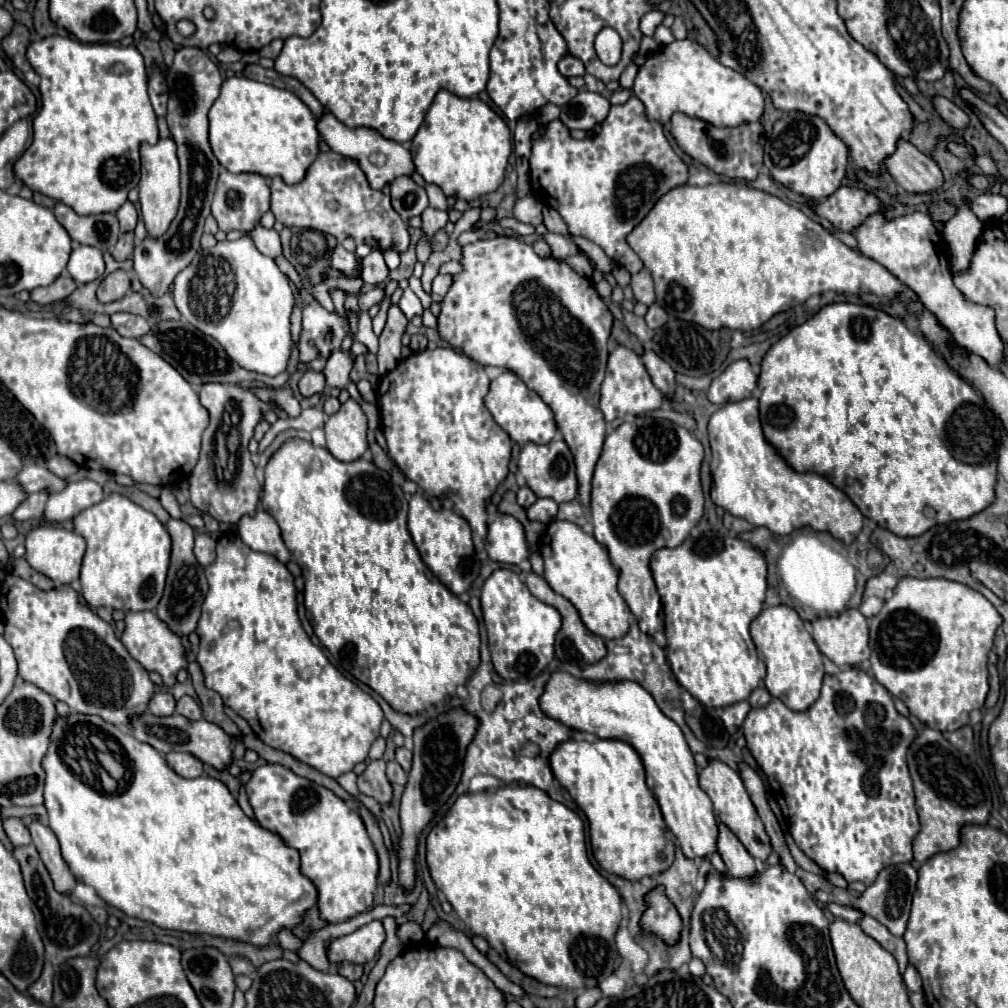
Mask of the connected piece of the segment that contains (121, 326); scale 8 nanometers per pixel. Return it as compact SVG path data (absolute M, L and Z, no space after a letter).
M129 312L113 314L111 324L121 336L127 336L127 338L141 338L143 334L149 332L149 322L137 314L129 314Z

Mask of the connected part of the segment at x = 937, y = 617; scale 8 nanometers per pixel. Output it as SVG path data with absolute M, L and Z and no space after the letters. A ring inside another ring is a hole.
M903 578L885 600L881 612L873 616L871 630L871 670L879 684L901 698L909 712L935 730L957 730L969 724L969 712L983 708L989 692L988 654L995 630L1003 618L995 606L977 590L943 578Z

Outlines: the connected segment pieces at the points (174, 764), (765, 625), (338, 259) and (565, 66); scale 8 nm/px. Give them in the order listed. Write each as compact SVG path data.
M169 752L165 758L169 766L183 778L197 778L203 774L203 762L189 752Z
M771 606L761 610L761 614L751 622L751 628L757 654L767 666L765 686L771 692L771 696L783 700L783 704L787 704L787 708L791 710L807 710L819 698L825 670L823 654L813 642L805 622L789 606Z
M337 244L337 248L333 250L331 256L331 266L335 270L339 270L345 278L357 278L357 270L359 270L359 260L353 252L347 252L341 244Z
M565 56L561 62L559 62L559 72L565 76L565 78L569 78L569 76L583 76L585 74L585 66L583 66L583 62L579 60L579 58L575 58L575 56Z

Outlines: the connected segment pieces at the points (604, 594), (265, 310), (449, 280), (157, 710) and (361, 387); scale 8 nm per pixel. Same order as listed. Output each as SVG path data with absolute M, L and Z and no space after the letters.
M553 520L541 540L541 556L545 560L545 580L567 598L579 612L583 624L605 640L623 638L630 628L631 610L617 592L619 572L609 562L607 550L573 522Z
M243 236L233 242L223 240L217 242L217 246L199 252L195 260L175 276L173 300L181 316L195 328L199 328L203 334L213 336L223 346L227 356L231 356L231 360L235 360L241 368L265 376L277 376L287 370L293 352L291 340L291 312L295 306L293 290L289 286L289 278L277 268L273 258L261 254L251 238Z
M437 274L435 280L433 280L433 284L435 284L435 290L439 294L447 294L449 288L451 288L451 284L453 284L453 274Z
M157 690L149 700L149 712L155 716L171 716L175 712L175 698L167 690Z
M362 379L357 382L357 388L360 392L360 395L365 402L375 402L377 399L377 394L374 392L371 383L366 380Z

